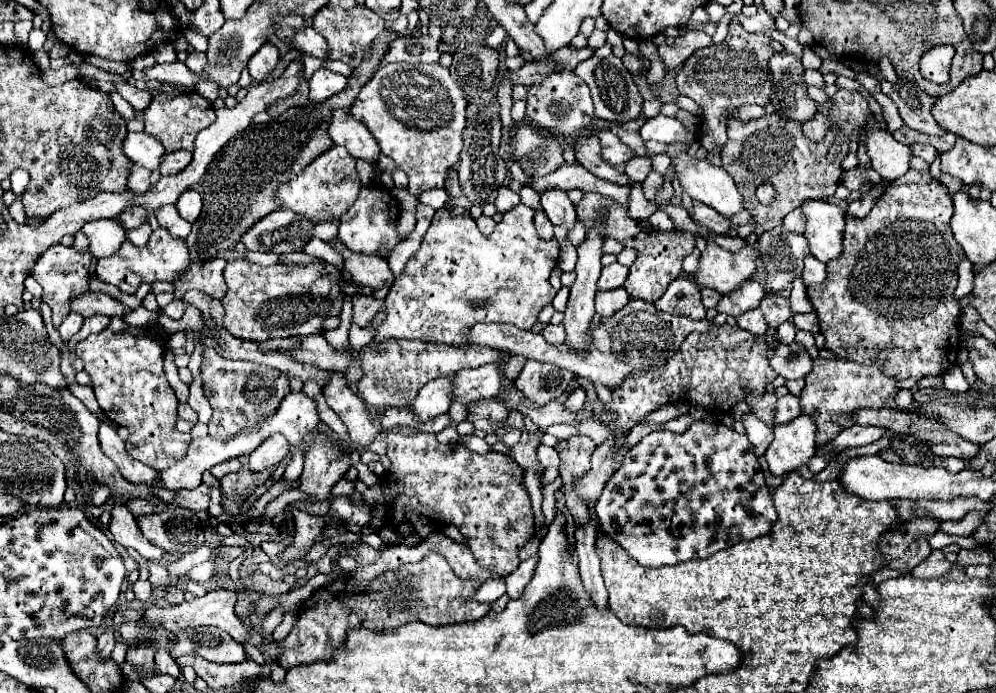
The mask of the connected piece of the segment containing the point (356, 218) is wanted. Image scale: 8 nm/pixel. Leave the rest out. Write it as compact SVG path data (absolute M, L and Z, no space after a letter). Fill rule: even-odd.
M364 186L354 206L340 216L338 238L348 250L360 252L360 254L376 254L376 250L380 248L392 250L400 242L396 234L396 222L398 222L398 206L396 206L396 200L390 196L390 192L386 188Z

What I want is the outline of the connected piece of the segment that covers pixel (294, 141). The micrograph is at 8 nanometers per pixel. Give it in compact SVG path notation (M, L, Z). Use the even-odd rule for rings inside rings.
M398 32L380 34L376 42L372 42L370 56L364 58L362 64L352 70L350 82L340 94L334 94L332 98L320 104L290 108L272 122L250 124L248 130L236 134L226 142L226 146L222 146L214 162L208 166L204 178L200 180L204 192L204 208L186 238L192 262L208 262L220 252L232 250L240 242L242 234L246 234L260 218L280 208L280 202L276 202L276 188L288 182L292 176L300 174L304 166L308 166L314 158L332 148L334 142L328 136L332 112L338 108L344 112L350 110L352 102L356 100L356 94L360 92L360 86L364 86L364 82L372 78L390 42L398 36Z

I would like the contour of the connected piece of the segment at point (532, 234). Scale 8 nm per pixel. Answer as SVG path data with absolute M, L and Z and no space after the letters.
M518 204L514 210L508 210L504 214L504 220L490 236L482 236L468 212L462 216L450 216L448 210L438 210L422 240L420 250L410 256L402 274L394 280L394 286L386 296L388 316L378 326L374 338L408 338L450 346L468 346L466 334L478 322L502 322L530 330L536 324L540 310L554 300L556 290L550 286L548 278L560 256L558 240L542 240L536 234L532 216L532 208Z

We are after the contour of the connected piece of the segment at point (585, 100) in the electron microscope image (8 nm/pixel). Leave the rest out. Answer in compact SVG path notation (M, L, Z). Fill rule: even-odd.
M558 70L548 76L538 86L532 86L528 90L528 106L526 106L526 116L532 126L550 130L554 136L562 138L578 138L586 134L592 124L594 124L594 110L592 110L592 100L590 100L590 90L580 82L580 78L574 72Z

